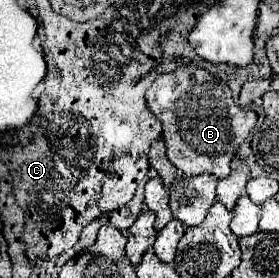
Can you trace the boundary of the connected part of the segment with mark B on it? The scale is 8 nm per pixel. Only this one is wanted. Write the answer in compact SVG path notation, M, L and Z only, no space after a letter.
M180 65L172 73L158 75L146 91L146 105L162 123L166 155L186 175L212 173L218 179L230 175L230 161L256 125L256 113L238 107L230 87L194 65Z

